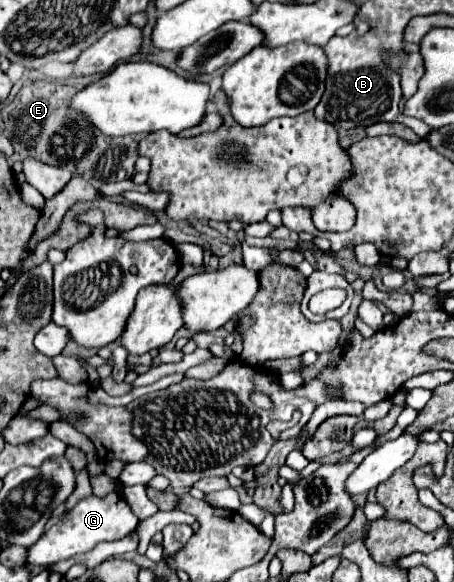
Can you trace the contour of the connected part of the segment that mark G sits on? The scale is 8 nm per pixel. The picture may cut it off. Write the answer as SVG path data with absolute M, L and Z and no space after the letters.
M112 492L104 498L98 496L88 496L84 500L80 500L72 510L68 510L56 524L52 524L42 538L28 548L28 556L26 556L26 564L30 566L50 566L54 562L60 560L68 560L76 554L84 554L90 552L96 544L100 542L112 542L112 540L120 540L128 534L132 534L138 526L138 518L132 514L130 506L124 502L124 498L120 498L120 494Z

